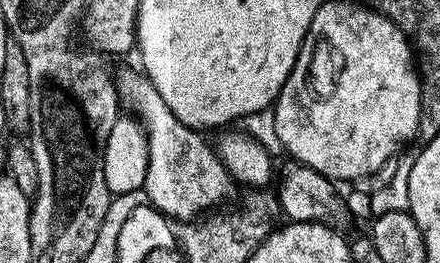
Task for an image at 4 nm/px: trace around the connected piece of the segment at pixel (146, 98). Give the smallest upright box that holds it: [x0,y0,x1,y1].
[117,69,232,220]

